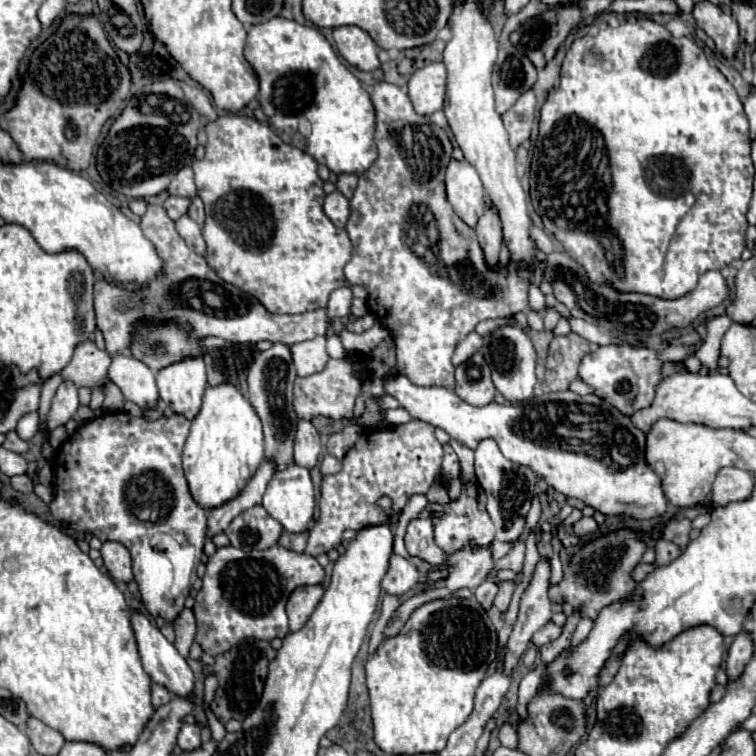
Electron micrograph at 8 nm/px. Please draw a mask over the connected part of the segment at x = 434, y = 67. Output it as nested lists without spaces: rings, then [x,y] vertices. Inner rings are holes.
[[[431,63],[417,69],[409,83],[407,93],[419,115],[431,115],[443,107],[443,89],[445,89],[445,65]]]

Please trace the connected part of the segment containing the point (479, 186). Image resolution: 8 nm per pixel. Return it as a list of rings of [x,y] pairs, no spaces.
[[[451,159],[445,173],[445,185],[447,185],[447,199],[453,205],[455,213],[467,225],[475,227],[485,203],[485,189],[475,167],[465,159],[461,161]]]

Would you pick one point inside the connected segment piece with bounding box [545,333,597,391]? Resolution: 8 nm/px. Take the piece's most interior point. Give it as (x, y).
(564, 355)

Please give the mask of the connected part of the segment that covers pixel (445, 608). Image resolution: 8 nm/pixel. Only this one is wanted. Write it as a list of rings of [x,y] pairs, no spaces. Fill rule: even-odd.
[[[475,597],[435,599],[417,607],[403,629],[395,637],[385,637],[379,649],[365,661],[371,719],[375,729],[373,739],[377,747],[391,755],[439,753],[445,747],[447,737],[463,725],[473,711],[475,689],[485,679],[487,667],[495,659],[495,651],[495,627]]]

